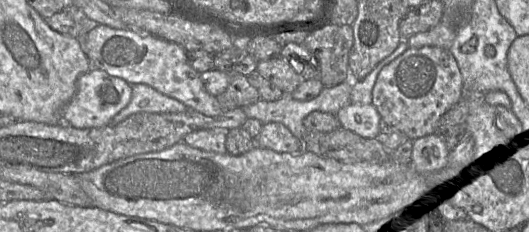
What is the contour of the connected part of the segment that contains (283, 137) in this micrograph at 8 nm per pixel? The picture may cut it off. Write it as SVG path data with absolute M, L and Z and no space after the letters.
M278 122L263 125L253 140L256 146L279 153L298 153L304 150L302 140L296 138L286 126Z

